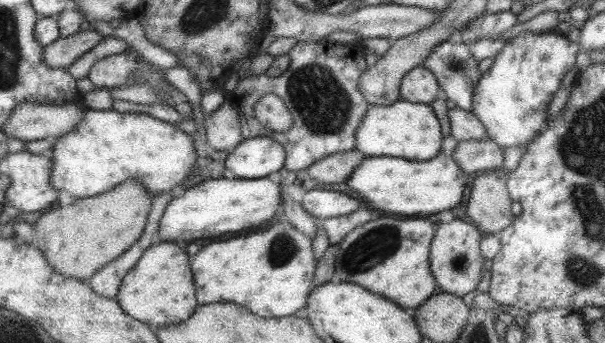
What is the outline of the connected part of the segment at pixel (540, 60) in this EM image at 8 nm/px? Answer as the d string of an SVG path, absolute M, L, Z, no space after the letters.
M553 30L549 32L538 32L532 33L531 31L525 31L519 34L513 33L515 37L510 43L507 43L501 51L496 53L493 57L493 64L489 67L487 72L482 73L481 80L477 83L477 86L473 87L473 97L472 97L472 109L471 112L479 121L483 124L483 127L486 131L486 136L489 137L498 147L502 149L516 146L527 146L530 143L530 140L537 136L546 125L545 123L545 113L547 113L547 107L553 97L553 94L559 89L561 80L563 76L574 67L577 52L579 52L579 47L577 43L569 41L562 34L556 33Z

